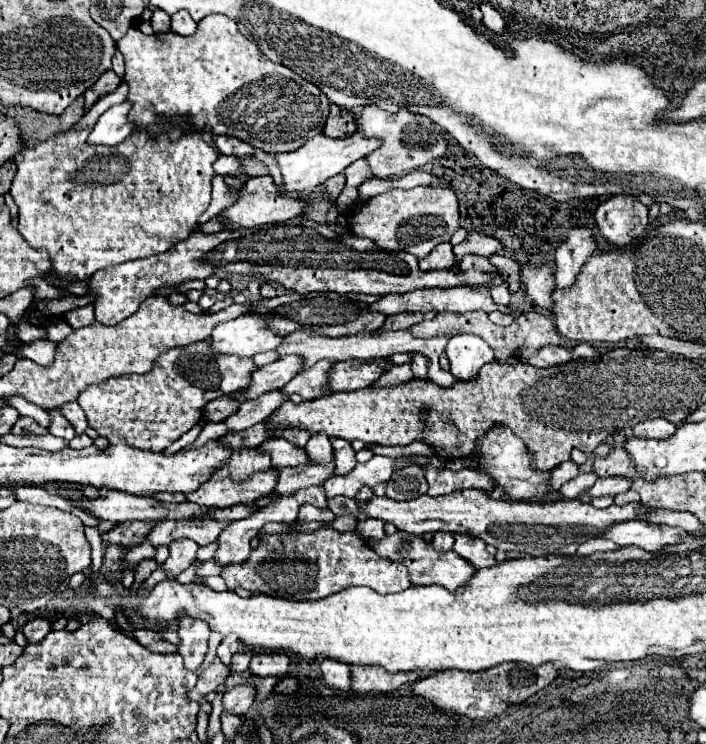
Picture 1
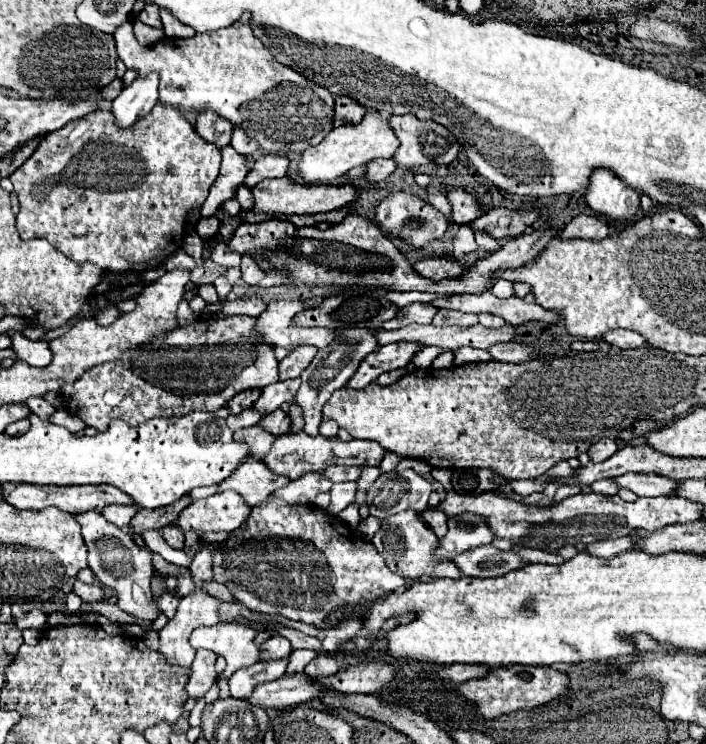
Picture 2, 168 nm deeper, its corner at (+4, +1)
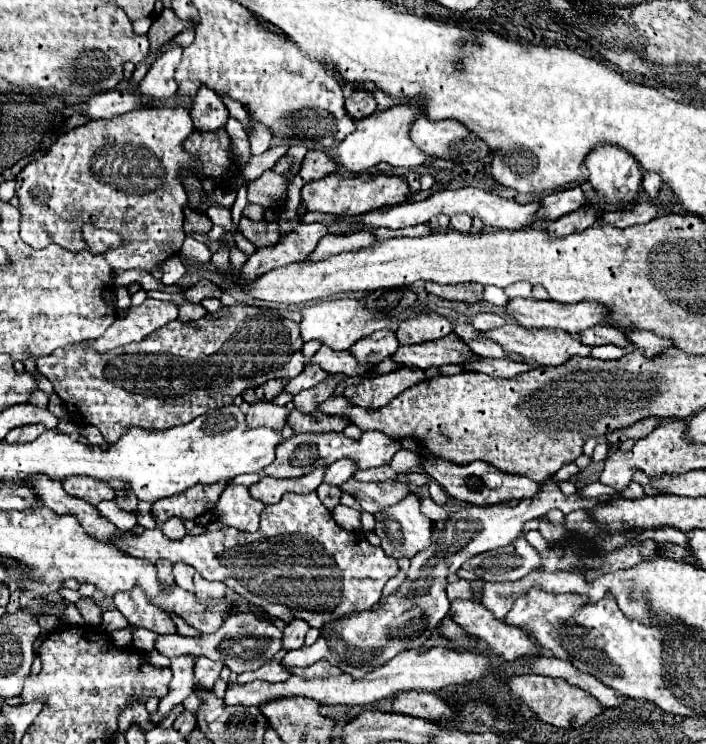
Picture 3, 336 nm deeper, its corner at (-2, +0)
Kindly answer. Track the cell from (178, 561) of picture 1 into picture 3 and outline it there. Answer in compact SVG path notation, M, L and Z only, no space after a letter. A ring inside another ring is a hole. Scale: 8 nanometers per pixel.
M168 520L168 522L164 522L162 532L170 540L182 540L186 536L186 528L184 528L184 522L182 520Z

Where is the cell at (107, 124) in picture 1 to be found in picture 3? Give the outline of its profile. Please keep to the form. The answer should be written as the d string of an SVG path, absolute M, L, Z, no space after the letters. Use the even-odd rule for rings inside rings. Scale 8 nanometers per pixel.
M172 46L162 58L158 58L150 68L144 80L138 84L138 94L146 100L168 100L176 96L176 82L174 82L174 70L180 64L182 48Z

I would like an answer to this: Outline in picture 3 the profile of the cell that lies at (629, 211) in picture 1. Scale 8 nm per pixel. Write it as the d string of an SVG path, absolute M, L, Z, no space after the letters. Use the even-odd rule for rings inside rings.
M602 144L590 152L586 166L590 170L588 182L608 204L628 206L638 200L642 172L626 150L614 144Z

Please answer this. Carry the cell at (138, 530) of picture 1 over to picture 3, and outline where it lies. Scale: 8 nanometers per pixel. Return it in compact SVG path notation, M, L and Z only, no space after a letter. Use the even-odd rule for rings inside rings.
M198 484L196 488L190 488L188 492L182 492L180 496L170 496L168 500L158 500L152 504L152 518L158 526L162 526L170 518L180 520L194 520L196 516L208 512L212 504L220 498L220 492L226 488L224 484Z

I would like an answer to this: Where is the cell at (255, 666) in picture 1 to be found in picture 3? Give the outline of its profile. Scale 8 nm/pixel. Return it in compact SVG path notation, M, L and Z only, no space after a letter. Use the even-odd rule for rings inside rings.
M292 620L284 628L284 638L282 638L282 648L284 650L296 650L304 646L304 636L308 632L308 624L304 620Z

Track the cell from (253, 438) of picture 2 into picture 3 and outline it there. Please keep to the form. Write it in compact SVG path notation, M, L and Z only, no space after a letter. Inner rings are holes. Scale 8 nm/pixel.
M256 402L256 404L250 404L246 424L248 428L266 426L276 432L282 432L282 428L286 426L286 416L288 416L288 410L284 406L276 406L272 402Z

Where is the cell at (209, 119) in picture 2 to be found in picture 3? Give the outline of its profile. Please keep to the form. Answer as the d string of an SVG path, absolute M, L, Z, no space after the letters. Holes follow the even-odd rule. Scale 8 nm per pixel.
M210 88L200 90L200 96L196 96L196 100L194 100L190 116L196 124L196 130L200 130L200 132L220 130L226 126L226 122L230 118L228 108L224 106L222 98L216 96L216 92L212 92Z

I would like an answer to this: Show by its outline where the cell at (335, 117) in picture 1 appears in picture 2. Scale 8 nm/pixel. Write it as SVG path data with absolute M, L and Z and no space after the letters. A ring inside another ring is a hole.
M336 97L334 105L334 125L356 125L362 121L366 109L360 103L354 103L350 97Z

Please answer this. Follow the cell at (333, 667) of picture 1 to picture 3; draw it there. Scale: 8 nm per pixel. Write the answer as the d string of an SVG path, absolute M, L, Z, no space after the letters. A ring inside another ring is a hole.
M320 660L320 662L316 662L312 666L306 666L306 668L292 668L292 672L298 674L298 676L304 676L304 678L326 678L326 676L342 674L340 668L328 664L326 660Z

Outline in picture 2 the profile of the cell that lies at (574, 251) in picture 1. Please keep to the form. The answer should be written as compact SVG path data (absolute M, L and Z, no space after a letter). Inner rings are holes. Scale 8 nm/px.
M578 215L562 231L560 239L604 239L610 233L606 219L596 215Z

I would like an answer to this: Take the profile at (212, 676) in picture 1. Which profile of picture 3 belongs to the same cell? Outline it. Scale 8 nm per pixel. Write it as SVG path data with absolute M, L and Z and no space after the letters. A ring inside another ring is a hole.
M200 656L196 658L196 666L194 666L194 678L204 686L204 688L212 688L214 682L220 678L220 672L222 672L224 664L222 662L214 662L206 656Z

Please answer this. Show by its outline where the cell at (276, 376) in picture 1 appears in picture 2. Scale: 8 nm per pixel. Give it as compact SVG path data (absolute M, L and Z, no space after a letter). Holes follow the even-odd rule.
M310 345L294 349L294 351L280 363L280 381L298 377L298 375L310 365L310 361L314 359L316 353L318 353L318 349L316 349L316 347L310 347Z

